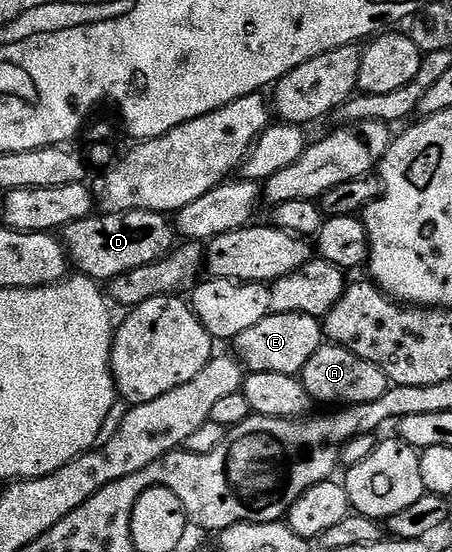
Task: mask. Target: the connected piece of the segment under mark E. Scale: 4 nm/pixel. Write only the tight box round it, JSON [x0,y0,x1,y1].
[234,312,325,377]

